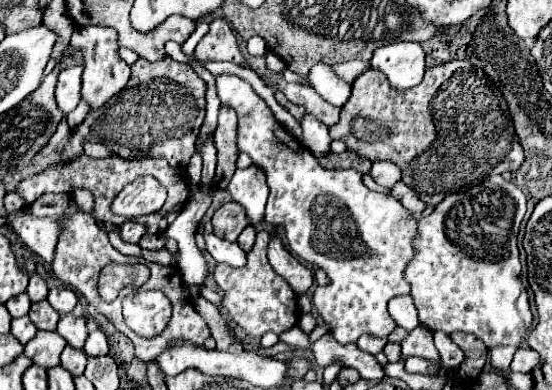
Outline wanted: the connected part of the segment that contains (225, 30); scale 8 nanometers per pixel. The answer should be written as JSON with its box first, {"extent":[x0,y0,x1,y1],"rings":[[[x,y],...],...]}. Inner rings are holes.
{"extent":[195,18,245,66],"rings":[[[215,18],[209,24],[209,32],[199,40],[195,48],[195,58],[201,62],[211,62],[211,60],[229,60],[235,64],[245,66],[245,60],[237,48],[235,34],[227,20]]]}

